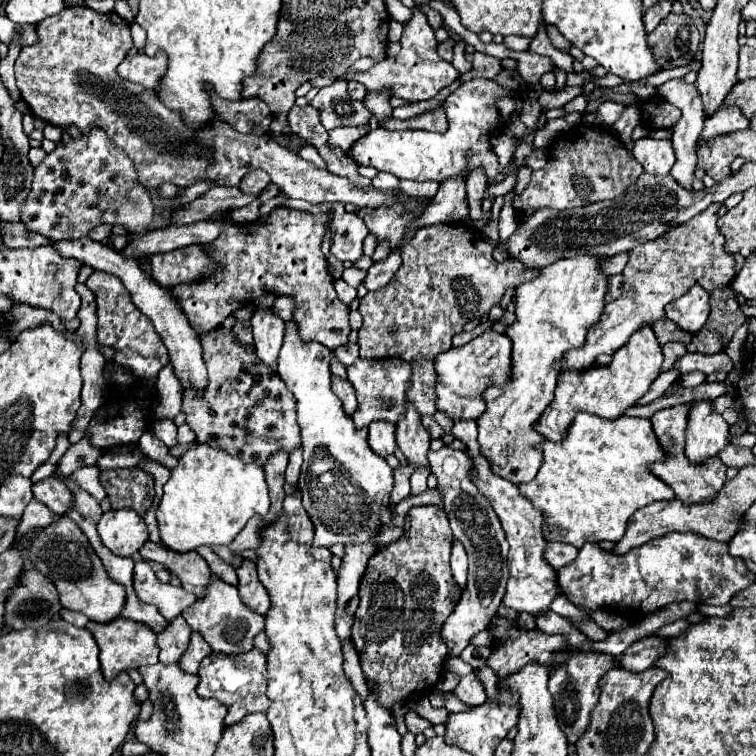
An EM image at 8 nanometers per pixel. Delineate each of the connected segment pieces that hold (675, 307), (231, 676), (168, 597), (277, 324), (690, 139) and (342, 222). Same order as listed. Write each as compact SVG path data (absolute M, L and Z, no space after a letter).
M694 285L680 299L666 305L666 317L674 321L680 329L688 333L696 333L696 329L702 329L702 325L706 323L710 311L708 299L710 299L708 291Z
M250 649L246 653L238 655L222 655L222 653L212 653L200 663L200 683L196 687L196 693L204 699L216 697L228 707L228 715L224 725L230 727L234 723L240 723L246 715L252 713L266 713L270 707L270 699L266 697L266 655L262 655L258 649Z
M142 559L136 561L136 567L134 567L134 591L140 601L156 605L158 611L168 621L178 617L186 607L190 607L196 601L194 593L188 593L186 589L174 587L170 583L168 585L160 583L150 563Z
M256 309L252 319L256 355L276 373L276 359L284 339L284 321L272 309Z
M672 79L672 81L666 81L664 85L660 85L656 89L664 99L668 99L672 105L676 105L680 111L682 111L682 117L678 119L678 123L672 127L672 145L674 145L674 153L676 153L676 163L670 171L670 175L686 189L692 189L690 183L694 179L694 169L696 169L696 141L702 133L702 123L704 123L704 105L702 105L702 99L700 99L700 93L694 85L688 85L684 83L684 79Z
M334 205L332 221L332 255L340 261L356 261L362 257L362 241L368 233L364 221L356 213L346 213L344 205Z

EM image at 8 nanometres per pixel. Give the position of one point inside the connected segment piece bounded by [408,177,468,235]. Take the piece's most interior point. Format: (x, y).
(450, 200)

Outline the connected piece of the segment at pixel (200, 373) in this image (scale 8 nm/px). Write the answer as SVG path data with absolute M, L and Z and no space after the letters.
M82 237L78 241L64 241L62 247L56 245L56 249L64 255L64 257L74 257L78 261L82 261L84 265L90 265L98 271L104 271L104 273L110 273L110 275L116 275L124 287L128 289L134 305L146 315L150 317L156 333L160 335L162 343L166 345L168 349L168 357L170 357L170 363L172 363L172 369L174 369L174 375L180 379L182 383L182 389L196 389L196 391L204 391L206 385L208 385L208 375L206 375L206 365L202 361L202 345L200 345L200 335L194 333L194 329L190 329L190 323L186 321L186 315L182 313L180 305L172 299L172 295L162 289L158 283L152 281L150 275L144 273L144 269L140 267L140 263L136 259L128 259L128 257L122 257L114 247L108 247L104 243L96 243L88 237Z

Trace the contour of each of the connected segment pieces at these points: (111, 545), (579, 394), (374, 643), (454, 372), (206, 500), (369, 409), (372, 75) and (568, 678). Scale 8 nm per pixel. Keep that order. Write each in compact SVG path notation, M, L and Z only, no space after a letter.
M110 509L98 521L98 533L102 543L120 557L130 557L140 551L140 547L148 541L148 531L132 509Z
M642 325L630 341L618 349L612 355L612 363L606 367L594 365L582 371L562 371L558 377L558 385L554 391L554 401L552 405L542 413L542 417L536 423L536 431L542 433L550 441L562 441L568 425L572 423L576 411L586 411L604 419L616 419L620 417L628 407L636 405L640 397L650 389L654 379L660 373L662 365L662 347L656 341L656 335L650 325Z
M420 505L412 507L408 513L410 529L394 543L380 547L368 561L366 573L360 581L360 605L354 613L352 643L360 655L360 665L370 687L378 693L380 705L392 709L398 699L408 699L418 693L428 693L436 687L444 671L444 661L448 659L446 645L438 637L442 621L458 605L462 591L454 585L450 573L450 551L454 537L448 527L448 515L440 505Z
M488 329L480 337L472 339L462 347L452 347L446 353L440 353L436 361L436 407L444 411L450 419L478 419L486 403L482 399L482 391L488 385L504 385L510 379L510 353L512 341L504 333L496 333Z
M198 443L190 447L178 459L178 465L172 469L170 479L164 485L164 495L160 499L160 505L156 507L156 521L158 521L160 541L176 553L186 553L200 545L230 545L252 517L256 515L264 517L268 509L270 509L268 485L264 479L264 469L260 465L254 463L248 465L242 459L228 455L218 447Z
M398 357L382 359L382 361L358 359L350 367L346 367L346 375L348 381L354 385L358 397L358 409L352 415L356 429L362 429L372 421L392 421L392 423L398 421L398 417L404 413L406 389L410 381L410 365L406 365L406 361Z
M416 7L412 11L414 11L412 19L408 23L404 23L404 33L400 39L402 49L396 57L386 57L386 61L380 61L378 65L370 67L368 71L344 74L339 79L346 79L347 81L354 79L354 81L364 84L366 89L370 89L370 91L388 87L388 89L392 89L392 93L396 97L402 97L410 103L432 99L440 89L452 85L460 77L460 73L452 67L452 63L438 57L438 53L436 53L438 41L434 37L432 27L428 25L426 15Z
M570 647L568 653L570 653L570 659L550 673L548 691L552 693L552 699L554 699L558 725L562 727L568 741L578 741L582 733L586 731L586 725L590 723L590 713L594 705L598 703L598 695L600 695L598 681L602 679L602 675L606 675L614 667L614 657L606 653L584 651L574 647Z

